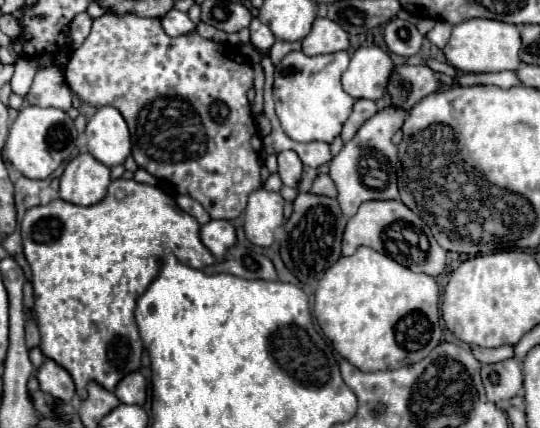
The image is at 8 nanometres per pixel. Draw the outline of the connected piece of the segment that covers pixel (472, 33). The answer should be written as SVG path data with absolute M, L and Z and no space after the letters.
M467 19L463 23L453 25L451 37L443 47L443 55L449 65L463 73L491 73L491 71L515 71L519 61L521 37L519 29L511 23L493 21L493 19Z

